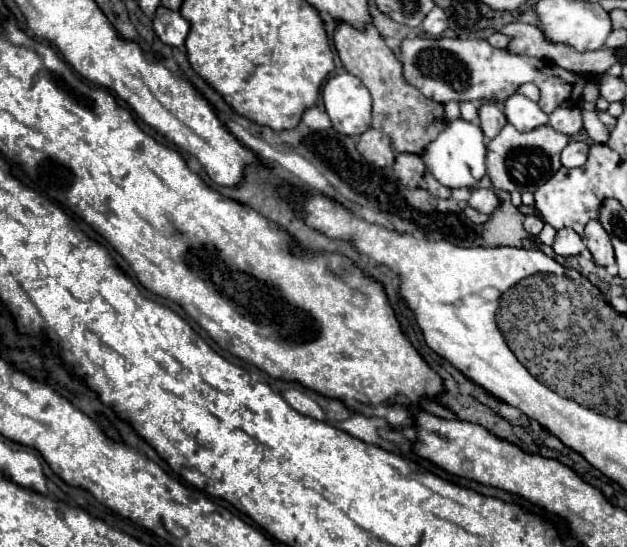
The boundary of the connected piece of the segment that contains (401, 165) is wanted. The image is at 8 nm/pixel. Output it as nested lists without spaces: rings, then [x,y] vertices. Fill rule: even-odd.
[[[397,154],[395,158],[395,176],[401,180],[403,186],[419,188],[423,180],[423,160],[415,154]]]

